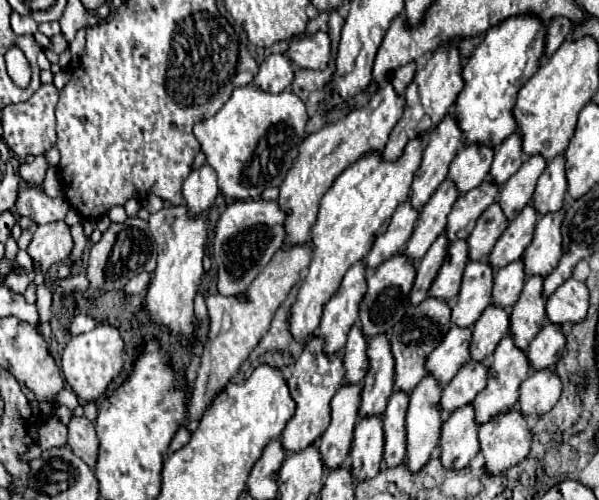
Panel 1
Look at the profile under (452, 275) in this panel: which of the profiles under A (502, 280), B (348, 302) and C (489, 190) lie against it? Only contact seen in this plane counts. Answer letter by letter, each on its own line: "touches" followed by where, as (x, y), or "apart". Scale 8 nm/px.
A: apart
B: apart
C: touches (456, 241)

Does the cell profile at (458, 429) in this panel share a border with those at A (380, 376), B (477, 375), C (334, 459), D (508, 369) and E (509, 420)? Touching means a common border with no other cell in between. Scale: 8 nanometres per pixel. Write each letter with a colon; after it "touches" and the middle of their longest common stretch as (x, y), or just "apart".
A: apart
B: touches (458, 408)
C: apart
D: touches (473, 415)
E: touches (477, 440)

